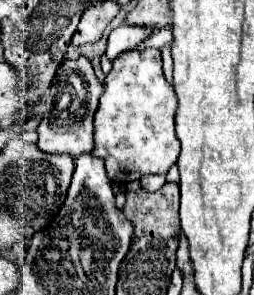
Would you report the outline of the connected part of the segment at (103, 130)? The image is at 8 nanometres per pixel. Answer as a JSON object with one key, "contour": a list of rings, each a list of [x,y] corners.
{"contour":[[[160,50],[122,52],[106,76],[106,92],[100,98],[94,116],[94,150],[92,154],[106,162],[110,180],[118,180],[120,172],[128,180],[146,174],[166,174],[178,160],[180,140],[174,132],[176,94],[162,74]]]}

